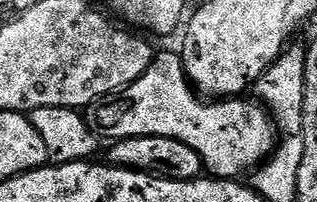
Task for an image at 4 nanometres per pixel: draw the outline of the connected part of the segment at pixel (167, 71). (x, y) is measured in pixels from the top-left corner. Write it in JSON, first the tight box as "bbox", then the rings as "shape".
{"bbox":[86,51,274,181],"shape":[[[164,51],[153,58],[146,73],[142,73],[142,77],[138,77],[138,81],[131,83],[127,89],[107,95],[97,103],[91,103],[86,108],[86,118],[92,132],[101,140],[170,137],[174,141],[182,141],[182,145],[190,145],[190,149],[194,149],[194,153],[202,157],[204,171],[209,176],[236,181],[244,177],[240,175],[247,176],[258,167],[271,154],[274,145],[274,125],[268,113],[259,102],[247,103],[246,100],[244,97],[233,97],[223,101],[205,102],[188,82],[183,58],[177,52],[175,55],[172,51]]]}

